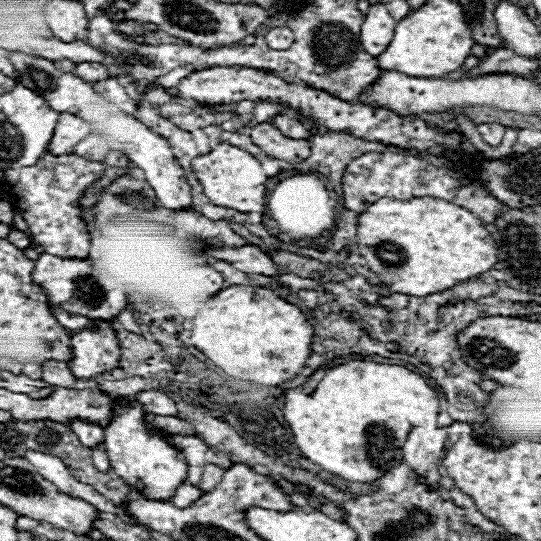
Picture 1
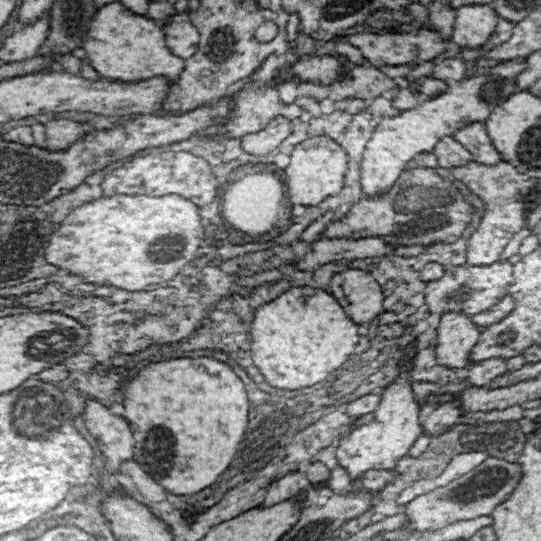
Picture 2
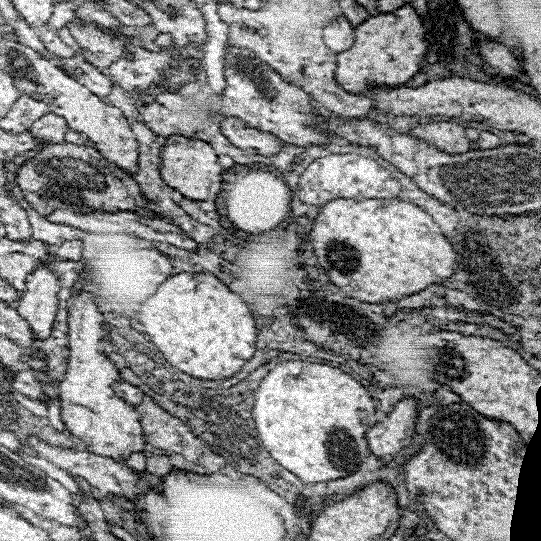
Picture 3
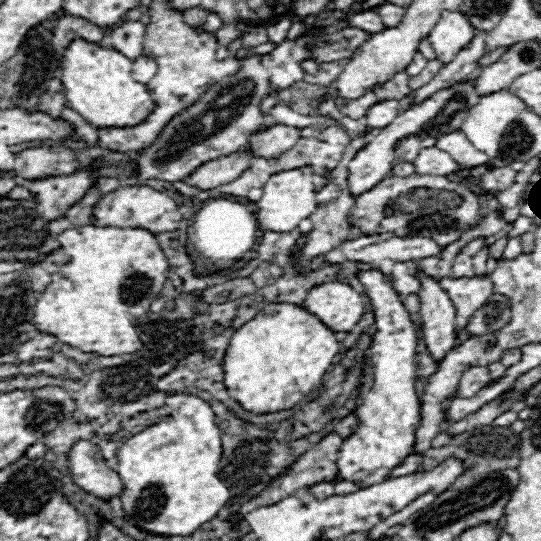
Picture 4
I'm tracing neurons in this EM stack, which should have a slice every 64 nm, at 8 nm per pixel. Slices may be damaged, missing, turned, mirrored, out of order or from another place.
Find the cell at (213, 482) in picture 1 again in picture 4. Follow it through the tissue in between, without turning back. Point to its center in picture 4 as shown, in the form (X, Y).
(323, 490)

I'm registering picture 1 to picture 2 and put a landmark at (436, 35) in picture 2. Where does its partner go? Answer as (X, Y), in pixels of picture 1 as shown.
(103, 38)

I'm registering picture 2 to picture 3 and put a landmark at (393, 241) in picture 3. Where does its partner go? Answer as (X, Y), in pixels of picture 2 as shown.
(109, 234)

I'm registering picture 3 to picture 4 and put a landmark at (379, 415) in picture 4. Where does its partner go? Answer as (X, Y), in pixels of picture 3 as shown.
(99, 384)

